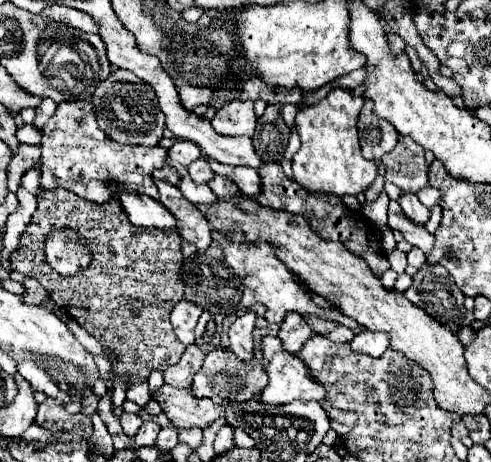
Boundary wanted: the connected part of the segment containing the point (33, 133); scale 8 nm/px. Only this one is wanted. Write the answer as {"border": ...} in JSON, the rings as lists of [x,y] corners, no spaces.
{"border":[[[28,123],[28,125],[22,125],[22,127],[18,129],[16,137],[18,137],[18,141],[20,141],[20,143],[28,143],[28,145],[40,145],[42,131],[40,131],[40,129],[36,129],[32,123]]]}

